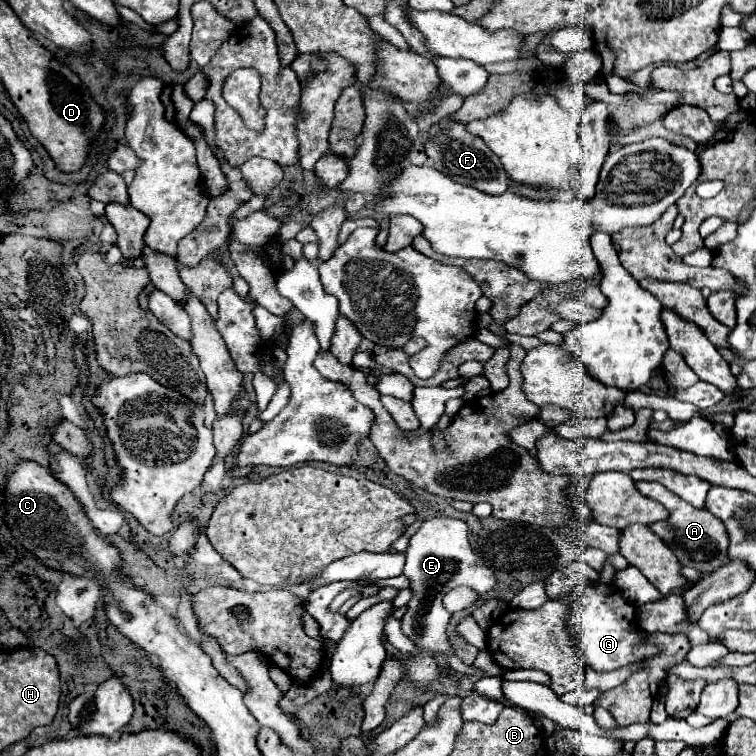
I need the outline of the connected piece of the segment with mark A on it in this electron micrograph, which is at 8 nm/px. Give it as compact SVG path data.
M637 482L635 486L639 488L639 492L649 496L651 500L663 504L665 510L669 512L667 520L649 524L649 528L675 552L677 560L683 566L713 572L725 564L727 536L725 536L725 528L721 526L721 520L717 520L711 512L707 512L703 508L693 508L691 504L685 504L685 500L681 500L679 496L675 496L673 492L669 492L665 486L661 486L657 482Z

